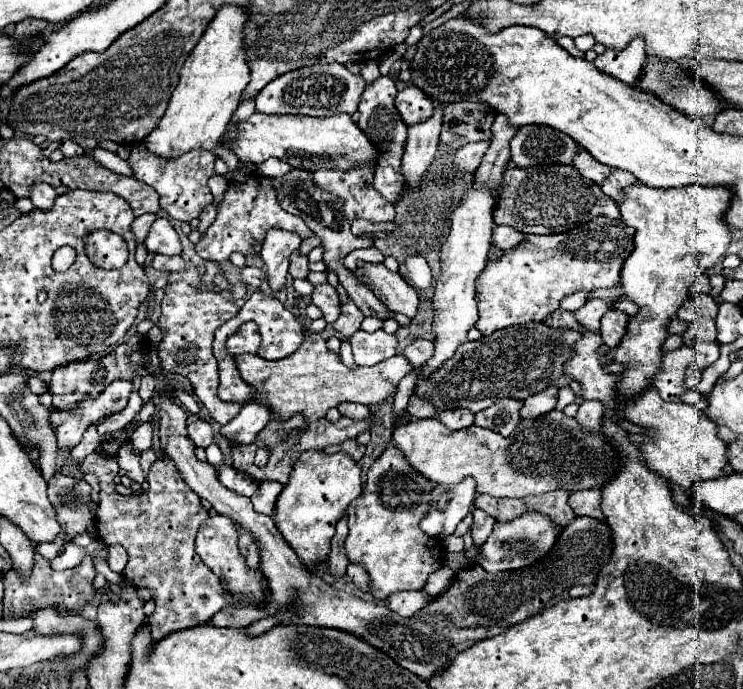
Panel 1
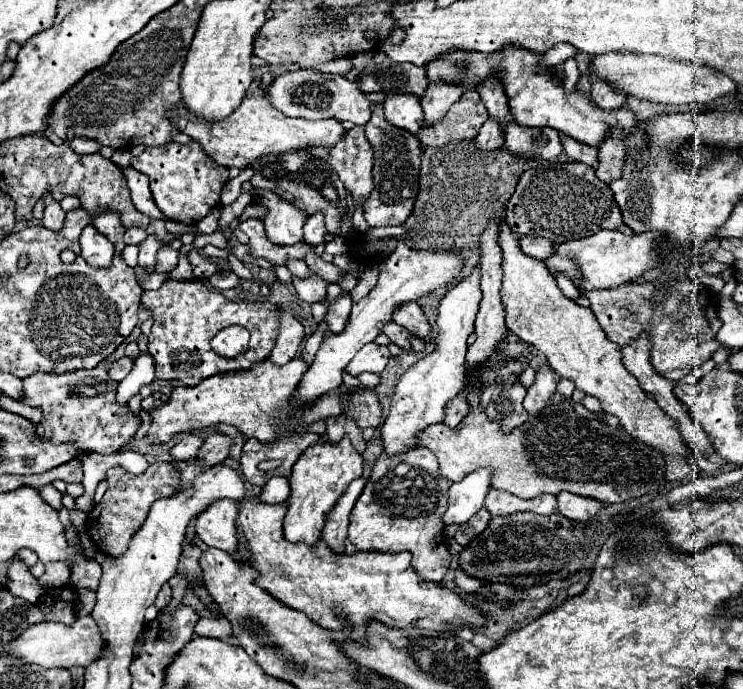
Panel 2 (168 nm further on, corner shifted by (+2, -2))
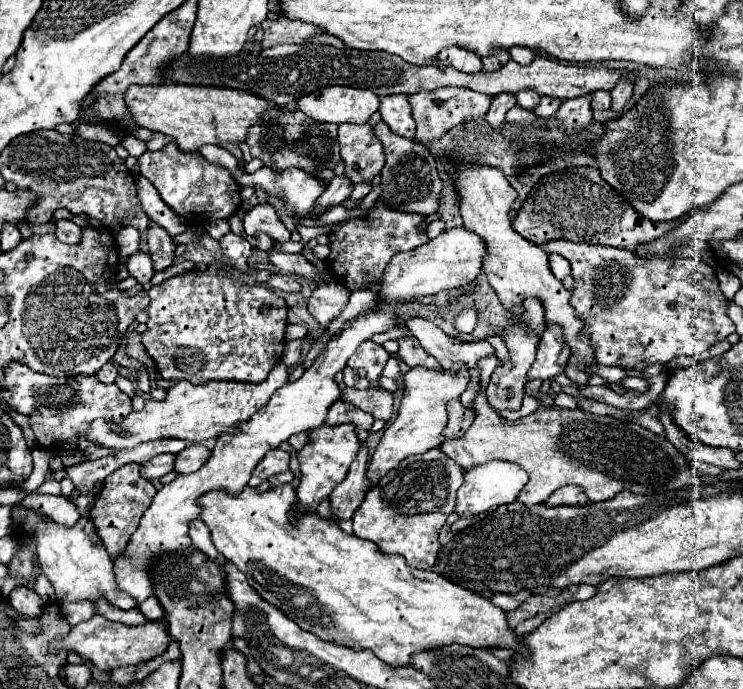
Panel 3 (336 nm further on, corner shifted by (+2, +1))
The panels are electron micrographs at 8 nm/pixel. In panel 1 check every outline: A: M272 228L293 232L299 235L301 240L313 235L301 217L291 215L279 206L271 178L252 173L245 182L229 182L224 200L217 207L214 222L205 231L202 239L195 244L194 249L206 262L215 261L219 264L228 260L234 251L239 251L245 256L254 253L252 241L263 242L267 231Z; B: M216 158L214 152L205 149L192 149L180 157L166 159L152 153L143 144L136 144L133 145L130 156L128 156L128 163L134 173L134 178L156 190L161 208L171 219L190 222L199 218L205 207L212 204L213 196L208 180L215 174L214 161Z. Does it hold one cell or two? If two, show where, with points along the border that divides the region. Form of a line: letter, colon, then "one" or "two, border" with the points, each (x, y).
A: one
B: one

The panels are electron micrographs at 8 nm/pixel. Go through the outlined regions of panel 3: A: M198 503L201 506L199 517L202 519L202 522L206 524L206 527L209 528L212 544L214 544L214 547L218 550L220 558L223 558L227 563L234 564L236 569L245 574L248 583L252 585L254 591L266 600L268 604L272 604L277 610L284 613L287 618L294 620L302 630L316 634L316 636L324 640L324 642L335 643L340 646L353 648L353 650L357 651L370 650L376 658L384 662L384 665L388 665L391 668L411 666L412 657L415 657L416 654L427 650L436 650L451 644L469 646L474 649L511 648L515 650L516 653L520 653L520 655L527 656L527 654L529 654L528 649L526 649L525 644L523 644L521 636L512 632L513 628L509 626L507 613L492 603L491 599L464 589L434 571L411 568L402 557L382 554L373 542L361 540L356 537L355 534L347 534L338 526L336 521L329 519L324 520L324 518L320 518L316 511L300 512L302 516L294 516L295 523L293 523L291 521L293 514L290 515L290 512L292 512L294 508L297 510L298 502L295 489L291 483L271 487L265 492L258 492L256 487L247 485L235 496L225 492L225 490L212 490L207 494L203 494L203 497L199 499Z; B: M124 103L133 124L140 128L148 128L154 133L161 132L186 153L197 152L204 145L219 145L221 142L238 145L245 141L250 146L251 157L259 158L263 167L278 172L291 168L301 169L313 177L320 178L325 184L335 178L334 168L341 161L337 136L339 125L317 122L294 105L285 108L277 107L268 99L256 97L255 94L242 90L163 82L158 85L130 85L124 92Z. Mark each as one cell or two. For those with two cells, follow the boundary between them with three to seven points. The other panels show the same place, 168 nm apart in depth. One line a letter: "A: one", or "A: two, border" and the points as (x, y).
A: one
B: two, border (276, 106), (269, 107), (247, 130), (245, 141)

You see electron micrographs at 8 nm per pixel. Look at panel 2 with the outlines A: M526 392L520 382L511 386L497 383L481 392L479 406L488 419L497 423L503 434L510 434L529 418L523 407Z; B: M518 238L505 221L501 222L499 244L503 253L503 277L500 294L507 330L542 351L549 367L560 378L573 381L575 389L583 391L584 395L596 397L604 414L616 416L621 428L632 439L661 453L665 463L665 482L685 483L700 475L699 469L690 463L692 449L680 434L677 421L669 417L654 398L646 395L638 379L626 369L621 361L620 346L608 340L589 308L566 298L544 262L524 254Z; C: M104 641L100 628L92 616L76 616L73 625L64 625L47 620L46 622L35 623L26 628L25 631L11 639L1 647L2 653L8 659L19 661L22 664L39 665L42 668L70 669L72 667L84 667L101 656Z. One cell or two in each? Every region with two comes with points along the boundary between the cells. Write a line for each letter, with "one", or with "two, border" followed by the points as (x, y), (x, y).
A: one
B: one
C: one

